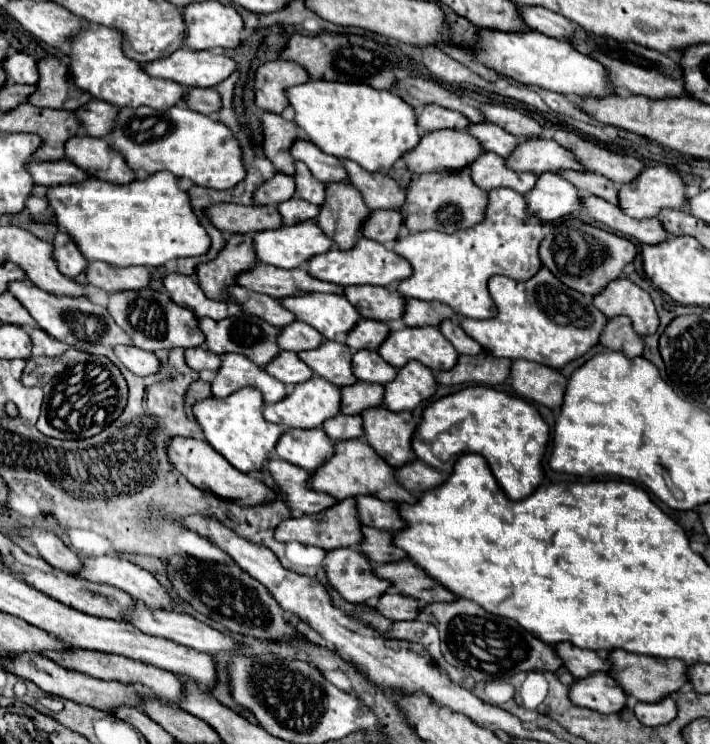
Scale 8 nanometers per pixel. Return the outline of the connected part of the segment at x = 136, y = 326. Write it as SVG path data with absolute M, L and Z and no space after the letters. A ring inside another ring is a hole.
M142 289L142 291L124 291L110 295L108 311L116 325L124 329L136 347L144 351L158 351L158 349L174 349L174 347L200 347L204 343L204 333L198 327L198 319L192 311L176 305L166 291Z

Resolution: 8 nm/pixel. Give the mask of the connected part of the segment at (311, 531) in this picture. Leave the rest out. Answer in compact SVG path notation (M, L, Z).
M344 499L340 503L336 503L336 507L330 507L330 511L318 513L318 515L302 515L296 519L286 519L278 525L276 529L276 541L298 541L304 545L314 545L314 547L322 547L326 551L332 549L340 549L340 547L352 547L352 545L360 545L364 535L362 535L362 521L358 517L356 511L356 499Z

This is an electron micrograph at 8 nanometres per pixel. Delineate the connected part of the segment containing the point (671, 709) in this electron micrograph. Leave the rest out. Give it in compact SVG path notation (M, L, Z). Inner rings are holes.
M664 697L660 703L636 703L634 713L642 725L658 727L670 723L678 715L678 709L672 697Z

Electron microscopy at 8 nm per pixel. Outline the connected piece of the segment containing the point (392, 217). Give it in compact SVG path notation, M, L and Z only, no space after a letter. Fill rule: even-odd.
M374 211L362 227L362 235L366 239L374 239L382 245L390 245L398 239L398 231L404 225L404 217L400 211Z

